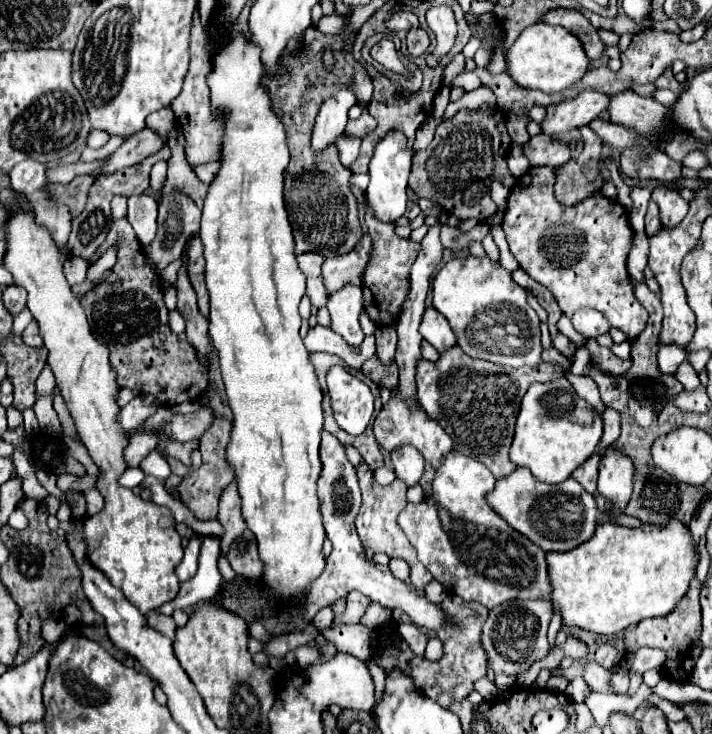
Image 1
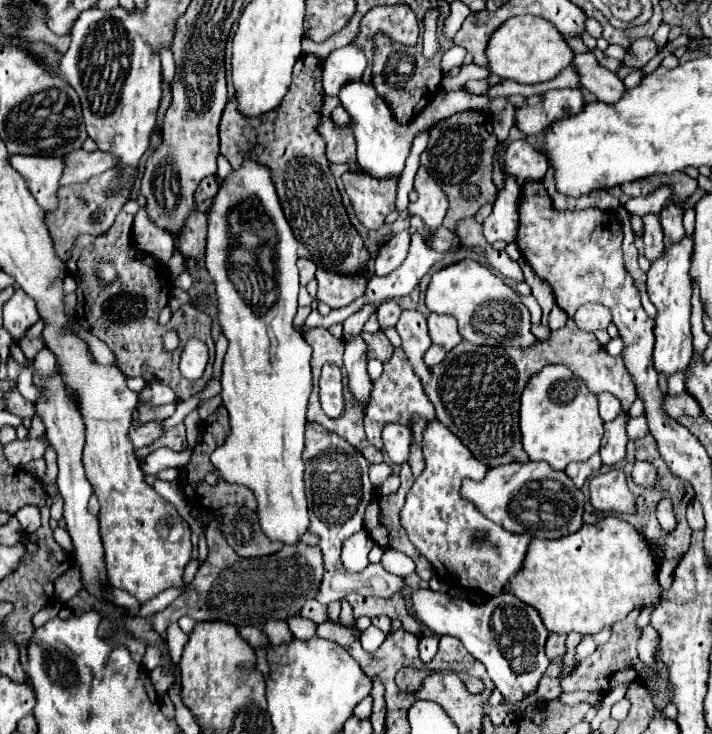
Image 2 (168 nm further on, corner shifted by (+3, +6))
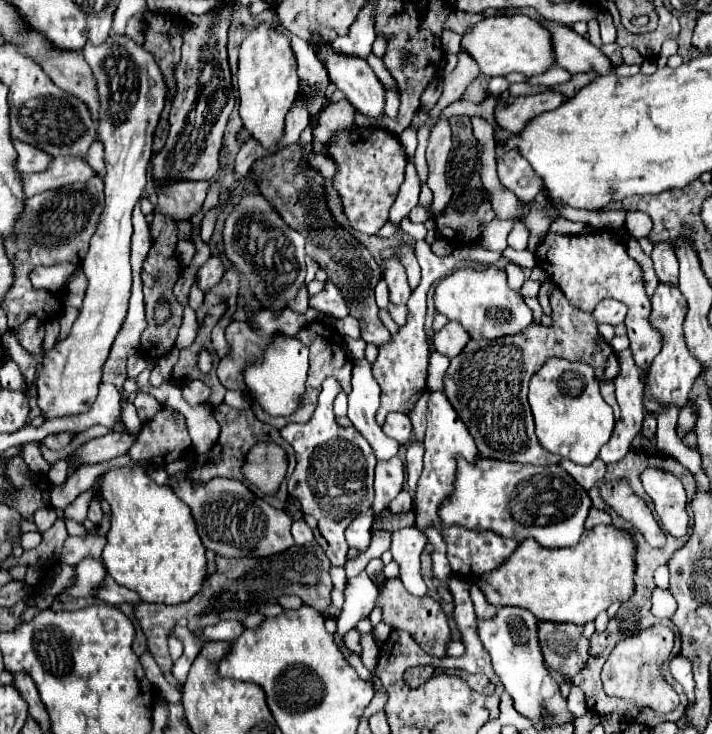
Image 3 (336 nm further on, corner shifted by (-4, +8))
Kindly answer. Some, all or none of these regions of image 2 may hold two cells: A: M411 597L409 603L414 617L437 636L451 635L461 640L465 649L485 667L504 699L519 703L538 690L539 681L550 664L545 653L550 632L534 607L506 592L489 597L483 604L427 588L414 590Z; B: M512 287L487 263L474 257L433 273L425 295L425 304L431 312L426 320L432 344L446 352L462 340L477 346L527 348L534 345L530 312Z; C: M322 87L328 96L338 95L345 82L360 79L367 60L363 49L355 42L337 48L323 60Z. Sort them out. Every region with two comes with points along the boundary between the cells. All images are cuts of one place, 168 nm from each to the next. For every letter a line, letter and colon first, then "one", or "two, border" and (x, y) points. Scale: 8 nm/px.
A: one
B: two, border (431, 313), (451, 315), (456, 321), (457, 332), (462, 339)
C: one

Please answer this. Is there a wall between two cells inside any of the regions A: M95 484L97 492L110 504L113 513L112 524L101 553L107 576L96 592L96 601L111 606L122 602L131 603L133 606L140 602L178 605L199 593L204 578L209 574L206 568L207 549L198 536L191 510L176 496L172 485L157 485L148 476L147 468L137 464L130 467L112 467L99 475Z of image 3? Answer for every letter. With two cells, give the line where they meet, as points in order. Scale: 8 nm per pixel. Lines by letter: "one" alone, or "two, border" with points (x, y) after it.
A: two, border (107, 576), (111, 576), (120, 585), (133, 590), (141, 601)

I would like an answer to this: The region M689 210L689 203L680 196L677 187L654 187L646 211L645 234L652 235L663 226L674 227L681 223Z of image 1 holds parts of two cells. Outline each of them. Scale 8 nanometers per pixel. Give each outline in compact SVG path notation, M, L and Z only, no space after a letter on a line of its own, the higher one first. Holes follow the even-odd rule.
M654 187L651 200L657 203L662 226L674 227L681 223L689 210L689 203L680 196L677 187Z
M650 200L646 211L646 230L645 234L652 235L653 232L660 230L663 226L661 223L659 208L657 203Z

